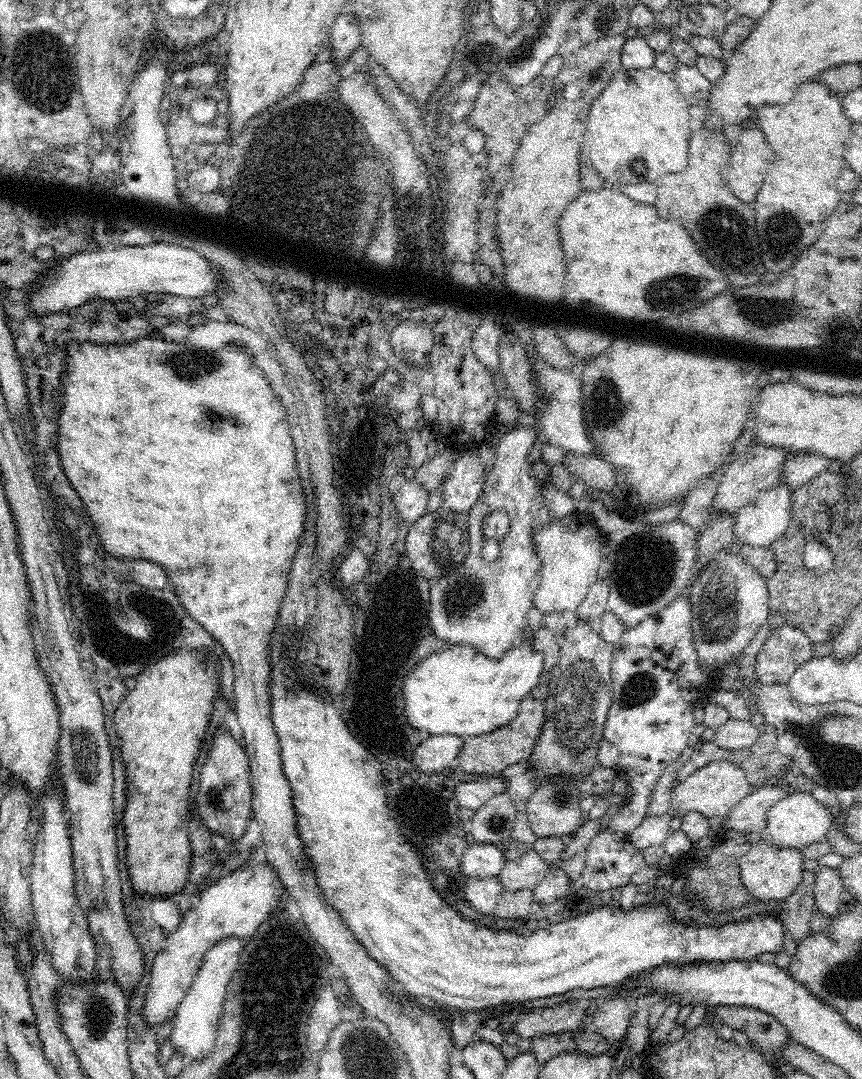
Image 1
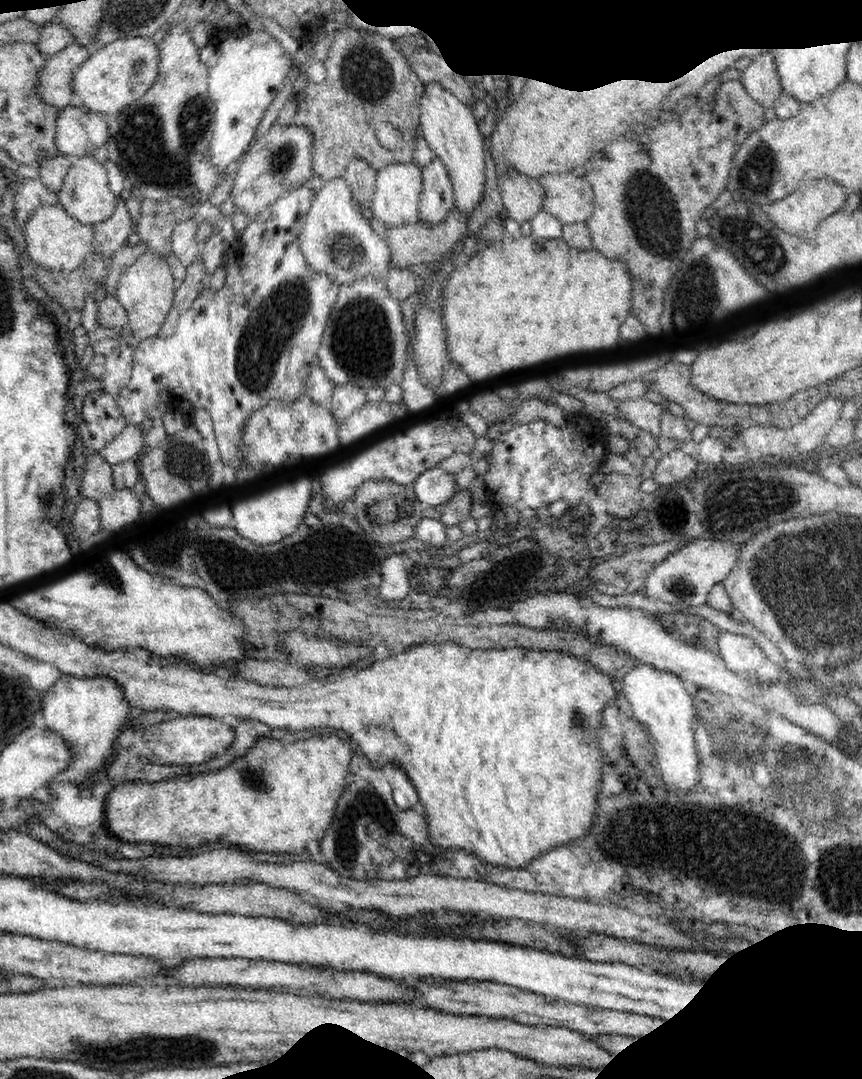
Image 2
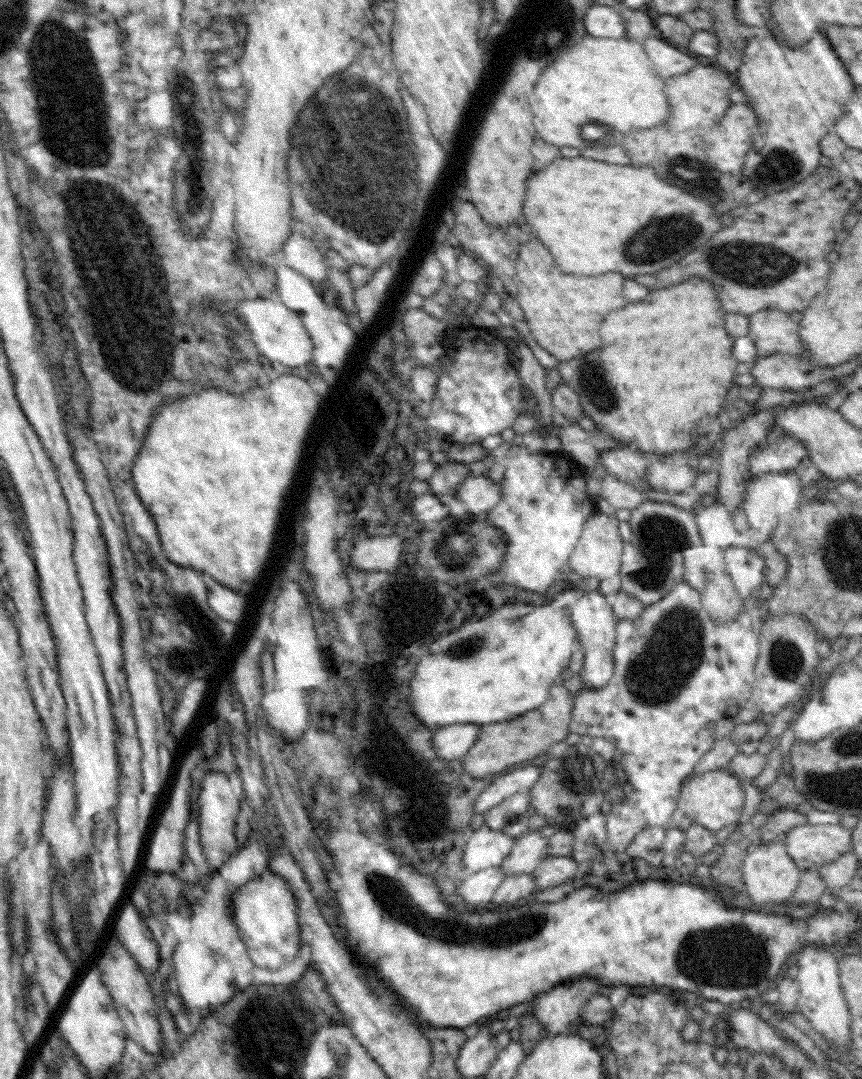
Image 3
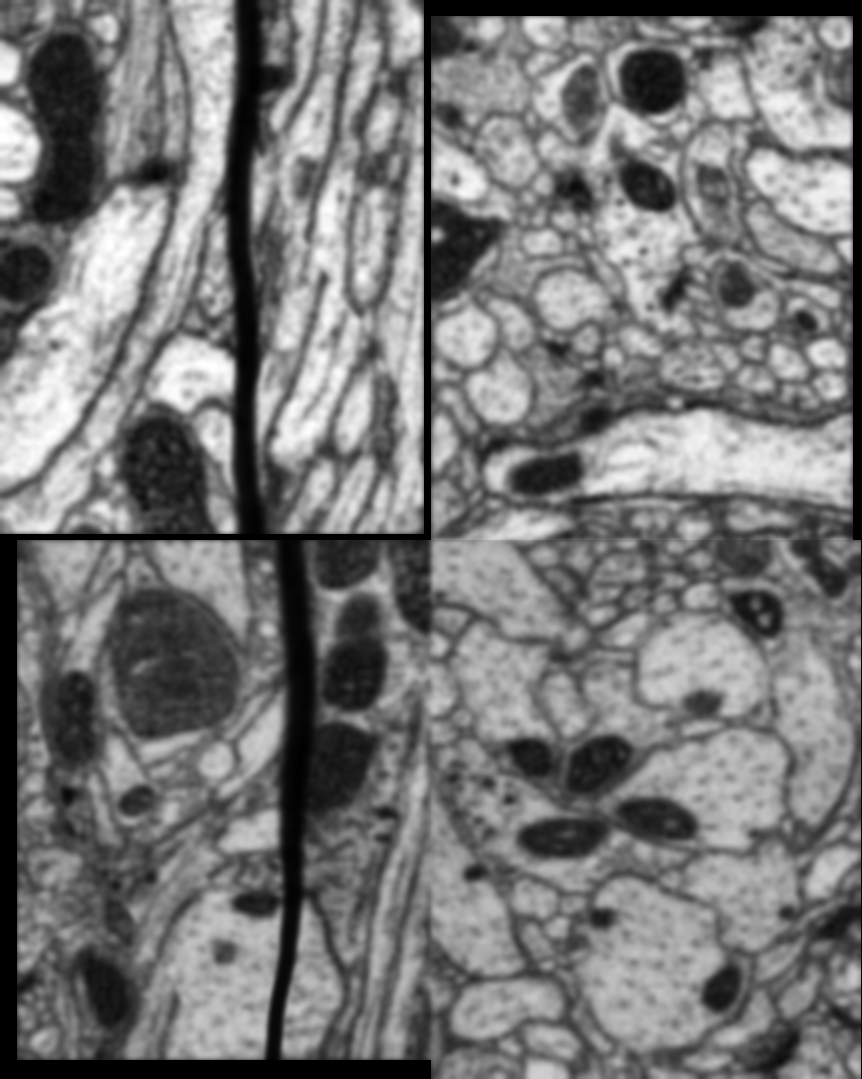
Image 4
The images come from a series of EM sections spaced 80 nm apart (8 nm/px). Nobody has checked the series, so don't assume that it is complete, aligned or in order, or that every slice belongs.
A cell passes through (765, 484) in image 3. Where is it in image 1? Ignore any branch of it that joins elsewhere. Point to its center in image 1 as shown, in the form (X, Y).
(764, 520)

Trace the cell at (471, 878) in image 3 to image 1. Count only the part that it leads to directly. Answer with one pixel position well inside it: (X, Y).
(483, 892)

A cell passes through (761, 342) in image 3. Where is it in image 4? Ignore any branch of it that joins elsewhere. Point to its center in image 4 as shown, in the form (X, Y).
(531, 899)

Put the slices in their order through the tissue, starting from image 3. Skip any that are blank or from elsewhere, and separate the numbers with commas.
3, 2, 4, 1

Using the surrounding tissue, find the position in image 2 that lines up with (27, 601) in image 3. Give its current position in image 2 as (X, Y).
(406, 993)

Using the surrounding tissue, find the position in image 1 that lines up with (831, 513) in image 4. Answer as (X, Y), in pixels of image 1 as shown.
(491, 1016)

